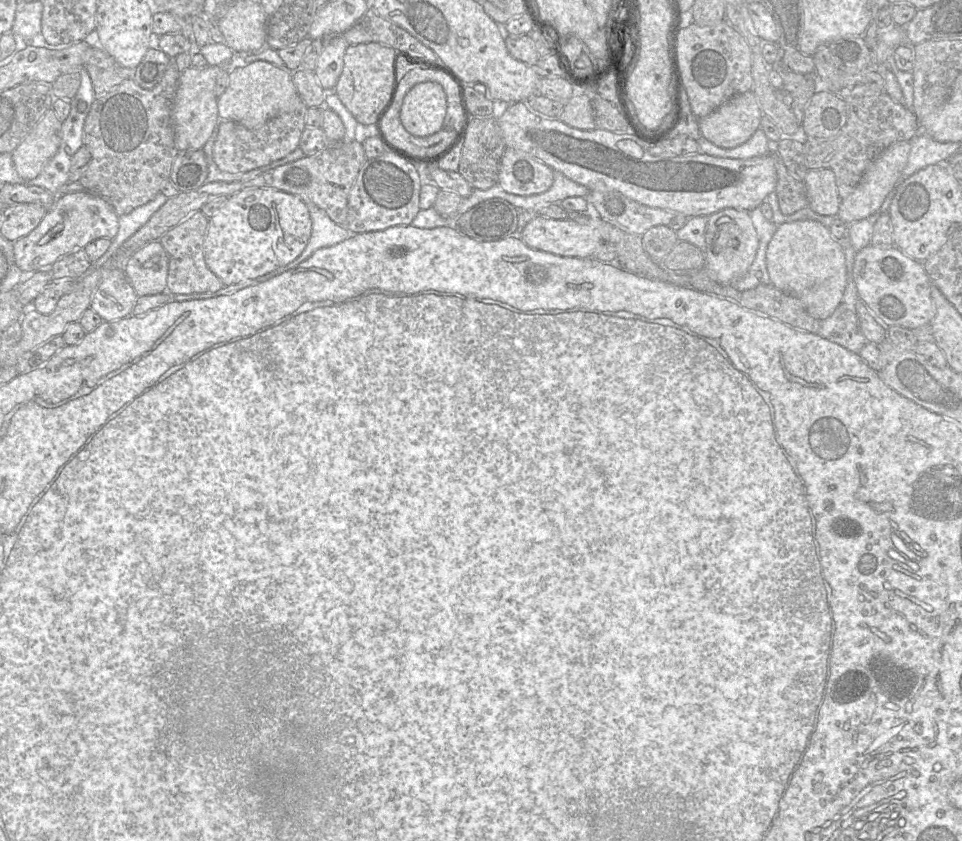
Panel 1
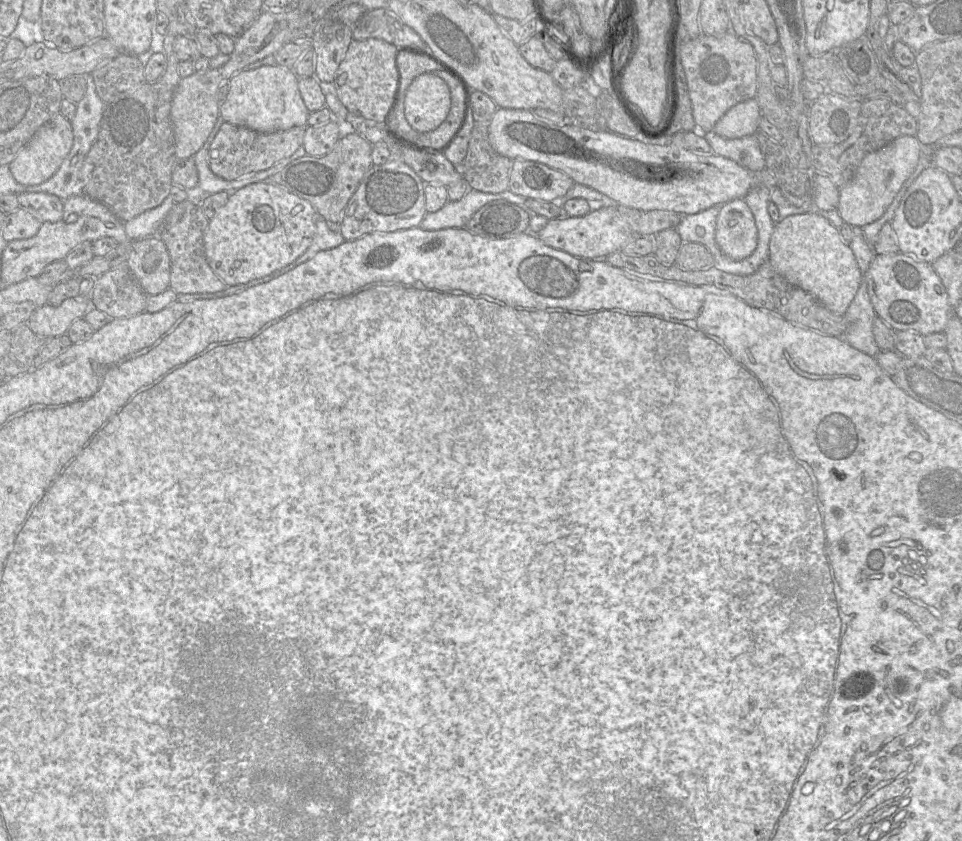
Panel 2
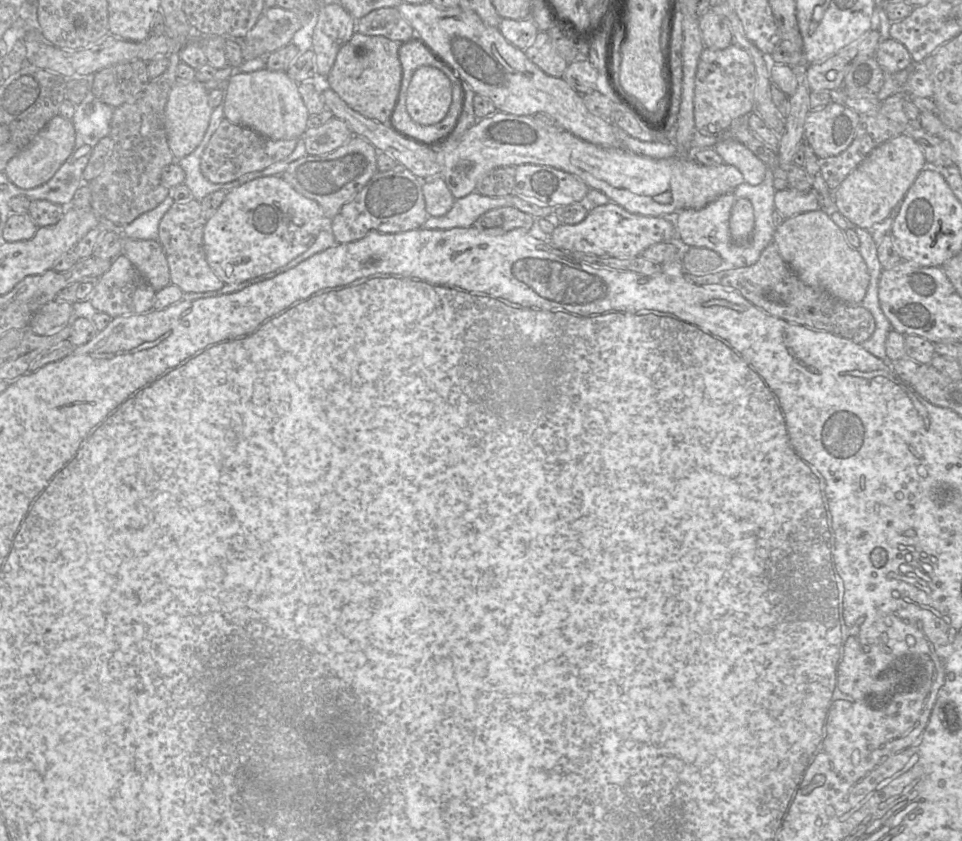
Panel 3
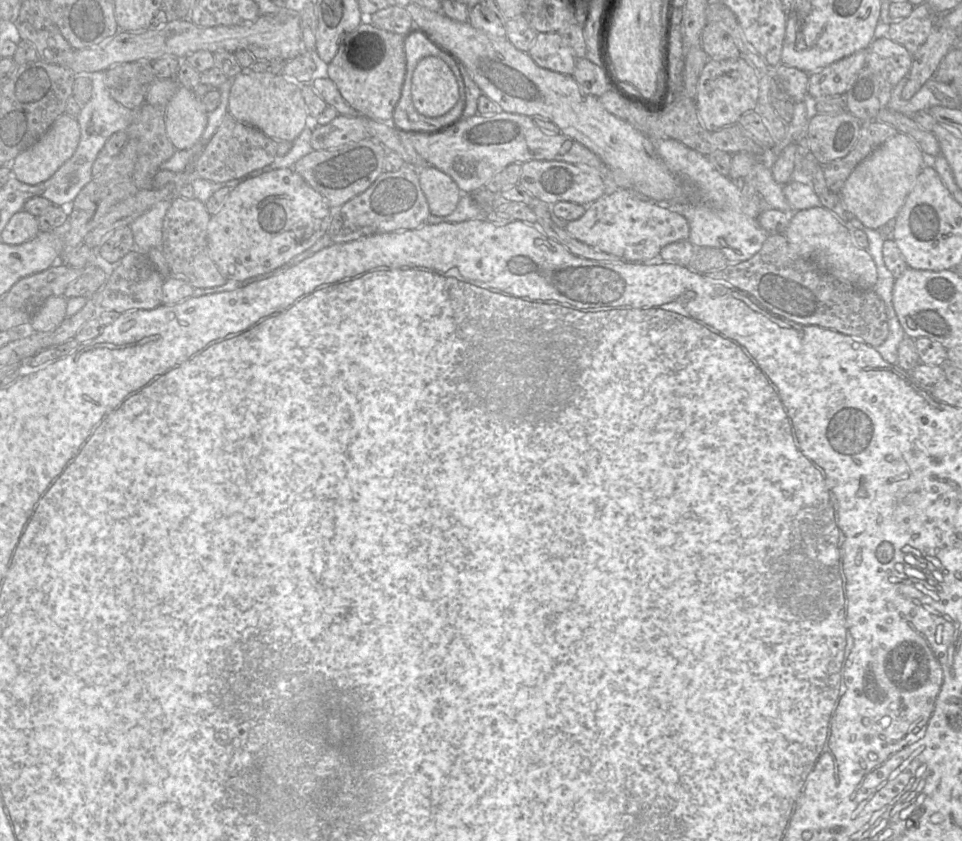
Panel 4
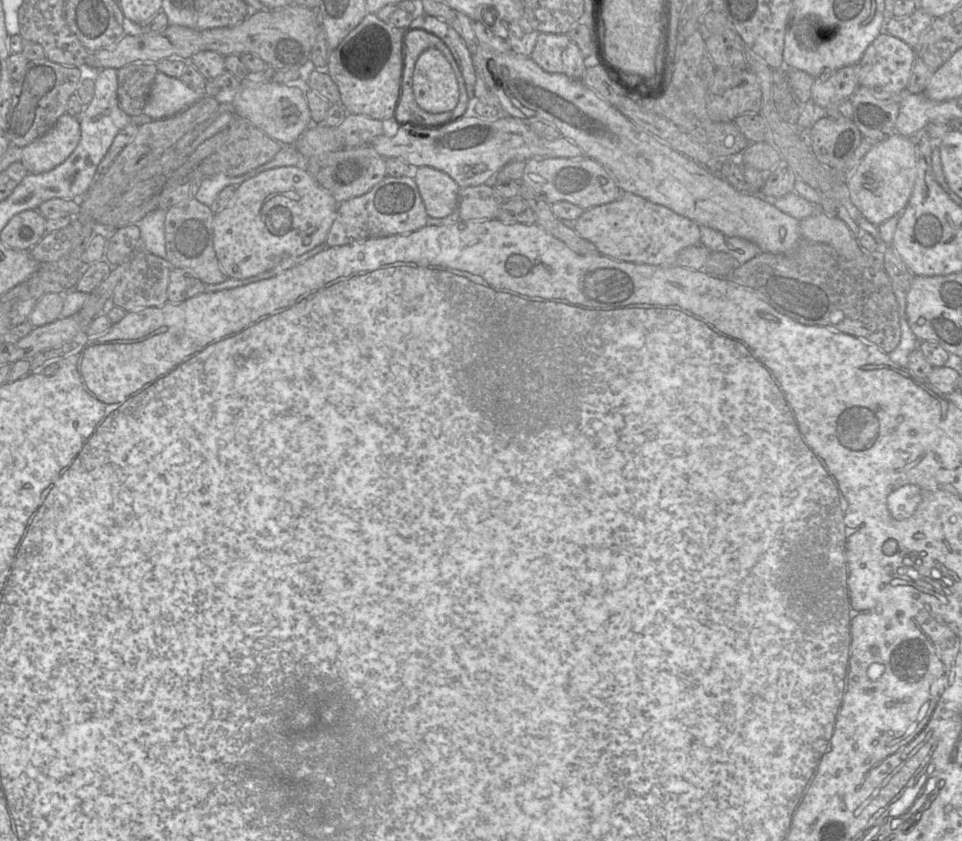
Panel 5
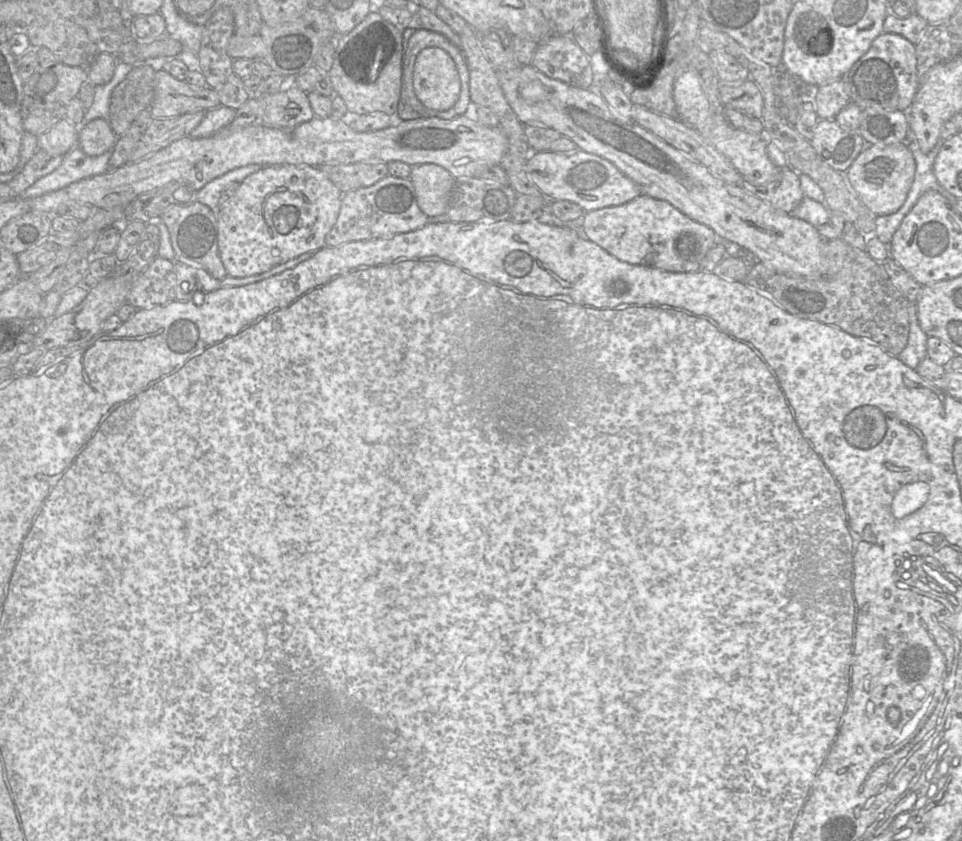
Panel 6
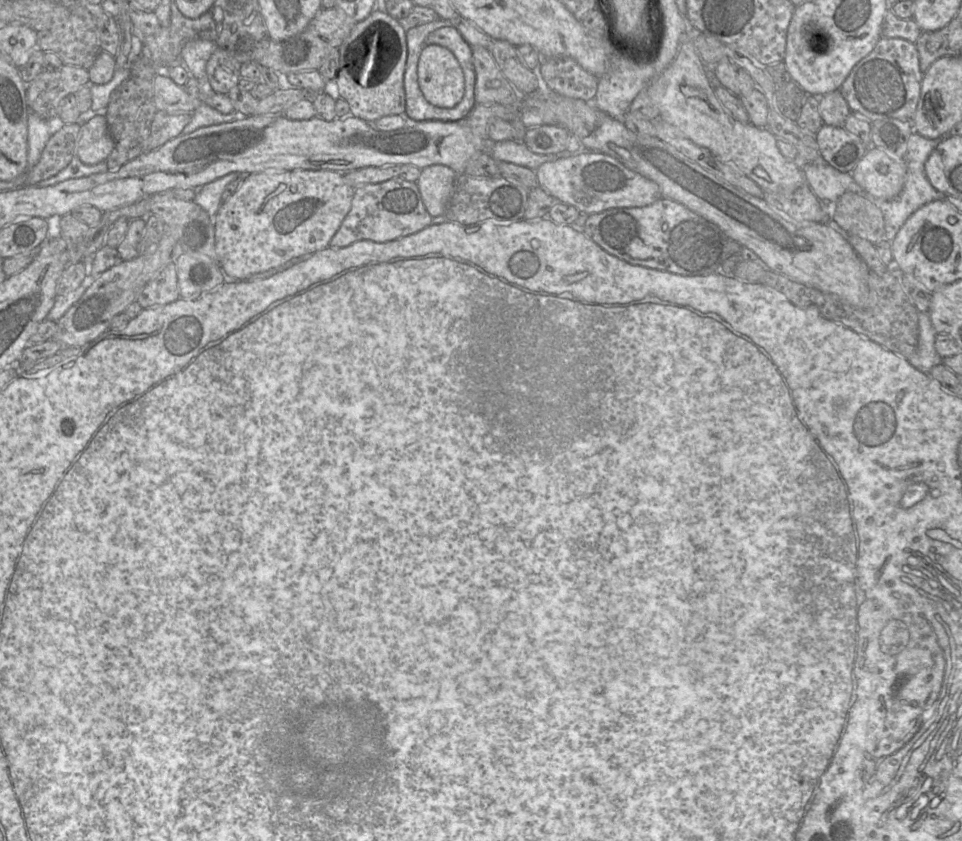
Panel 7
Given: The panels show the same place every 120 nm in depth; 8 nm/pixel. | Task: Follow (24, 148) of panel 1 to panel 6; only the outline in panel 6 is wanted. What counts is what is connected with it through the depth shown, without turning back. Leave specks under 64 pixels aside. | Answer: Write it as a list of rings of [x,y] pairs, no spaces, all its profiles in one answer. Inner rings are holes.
[[[63,118],[47,132],[38,136],[37,148],[52,155],[65,156],[78,141],[78,134],[79,127]]]

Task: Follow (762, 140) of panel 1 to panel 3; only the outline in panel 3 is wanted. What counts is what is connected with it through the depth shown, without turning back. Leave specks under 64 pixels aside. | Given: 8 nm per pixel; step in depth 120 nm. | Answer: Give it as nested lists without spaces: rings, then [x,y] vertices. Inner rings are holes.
[[[722,138],[714,145],[714,149],[724,163],[740,170],[745,182],[758,185],[763,181],[768,167],[741,142],[733,138]]]

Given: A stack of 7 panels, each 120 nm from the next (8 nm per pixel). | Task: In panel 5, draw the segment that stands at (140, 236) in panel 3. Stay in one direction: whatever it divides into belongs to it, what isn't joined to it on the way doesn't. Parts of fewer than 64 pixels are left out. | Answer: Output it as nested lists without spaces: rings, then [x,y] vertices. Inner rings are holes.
[[[157,208],[136,223],[140,229],[141,242],[147,252],[166,259],[165,222],[166,210]]]

